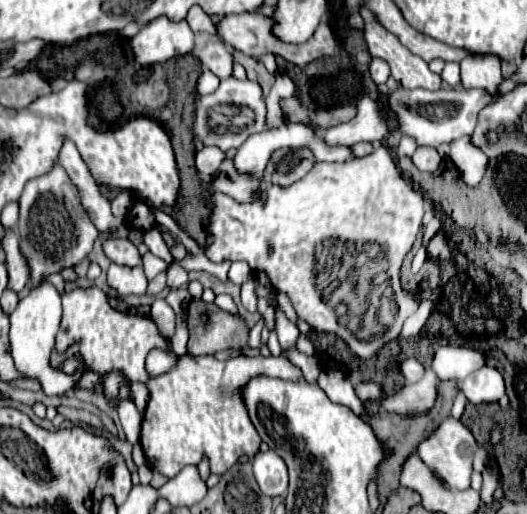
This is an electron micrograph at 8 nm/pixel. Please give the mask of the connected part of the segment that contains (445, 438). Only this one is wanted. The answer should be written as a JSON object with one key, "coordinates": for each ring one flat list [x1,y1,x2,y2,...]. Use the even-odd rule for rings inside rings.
{"coordinates":[[446,418,430,438,426,438,424,442,420,442,420,446,418,446,418,456,420,456,422,462,424,462,430,470,434,470,450,488,454,488,454,490,466,490,466,488,470,488,472,456,474,456,476,448,478,448,478,444,476,444,472,432,470,432,460,420]]}

